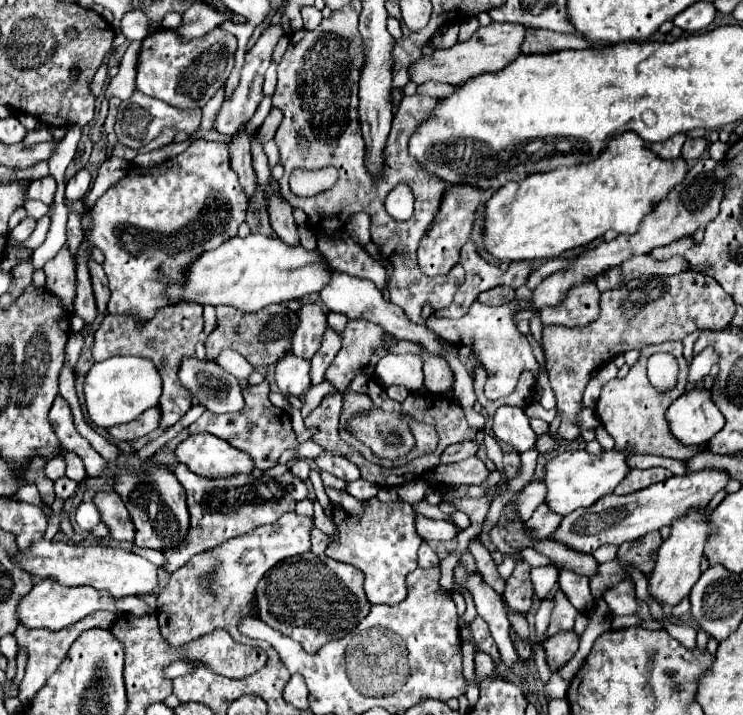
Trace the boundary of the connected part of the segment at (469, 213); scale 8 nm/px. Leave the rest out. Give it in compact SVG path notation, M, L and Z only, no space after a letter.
M449 185L447 187L439 213L437 213L435 221L431 223L427 235L421 239L421 245L417 249L419 267L425 275L429 275L429 277L445 275L459 263L459 251L471 235L471 229L475 223L475 211L481 205L485 205L493 193L495 193L493 189L479 189L479 187L471 187L471 185Z

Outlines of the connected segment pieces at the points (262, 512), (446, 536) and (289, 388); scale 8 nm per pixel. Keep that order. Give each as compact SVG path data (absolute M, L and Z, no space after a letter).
M175 465L175 475L187 491L187 507L191 513L191 533L179 549L165 549L167 565L165 569L173 573L185 565L195 553L223 545L225 541L251 533L259 525L275 523L283 513L295 511L299 501L309 499L309 487L305 481L287 471L281 477L251 477L251 475L233 475L227 479L207 479L191 473L185 465Z
M417 515L417 533L421 535L421 539L425 541L453 541L457 539L457 525L453 525L451 521L435 521L435 519L427 519Z
M287 353L283 361L279 361L275 367L275 381L279 385L279 391L285 395L297 395L297 397L307 393L311 387L309 369L311 369L309 361L303 361L301 357Z

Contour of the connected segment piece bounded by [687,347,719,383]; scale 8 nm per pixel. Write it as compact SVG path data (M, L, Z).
M709 347L709 349L705 349L703 353L699 353L695 359L693 359L693 363L689 365L689 375L687 375L687 381L689 383L697 383L699 379L703 379L707 373L709 373L709 369L711 369L711 365L713 363L717 363L719 361L719 357L717 357L717 353Z

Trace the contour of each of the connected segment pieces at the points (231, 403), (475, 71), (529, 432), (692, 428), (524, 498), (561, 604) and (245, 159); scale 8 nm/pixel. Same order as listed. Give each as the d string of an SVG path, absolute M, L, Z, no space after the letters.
M185 357L177 377L181 387L197 397L199 405L211 413L235 413L245 405L239 379L211 359L201 361L197 357Z
M489 23L487 27L479 27L469 41L457 43L451 49L435 51L431 57L423 55L415 65L411 65L411 81L417 85L425 81L441 81L441 83L453 83L461 85L463 81L469 81L473 77L479 77L483 73L495 73L499 69L505 69L511 61L515 61L521 55L521 45L525 41L529 27L519 23Z
M509 405L497 409L493 419L493 435L519 453L537 447L537 435L529 425L529 417L523 409L515 409Z
M695 387L683 393L667 411L667 423L671 435L685 447L707 443L725 425L721 411L709 397L709 391Z
M537 481L537 483L529 483L521 493L519 493L519 499L517 499L517 505L515 505L515 511L517 511L517 519L519 521L527 521L531 517L531 513L541 505L545 503L547 499L547 485L543 481Z
M557 589L553 595L553 611L551 611L551 625L549 625L549 637L559 633L559 631L567 631L573 627L575 623L575 617L579 615L575 607L571 607L571 603L567 601L567 597L561 593L561 589Z
M245 125L239 127L235 133L235 141L229 145L231 155L231 167L239 175L239 183L243 185L247 197L253 197L255 193L255 171L251 163L251 151L249 151L249 139L245 137Z

